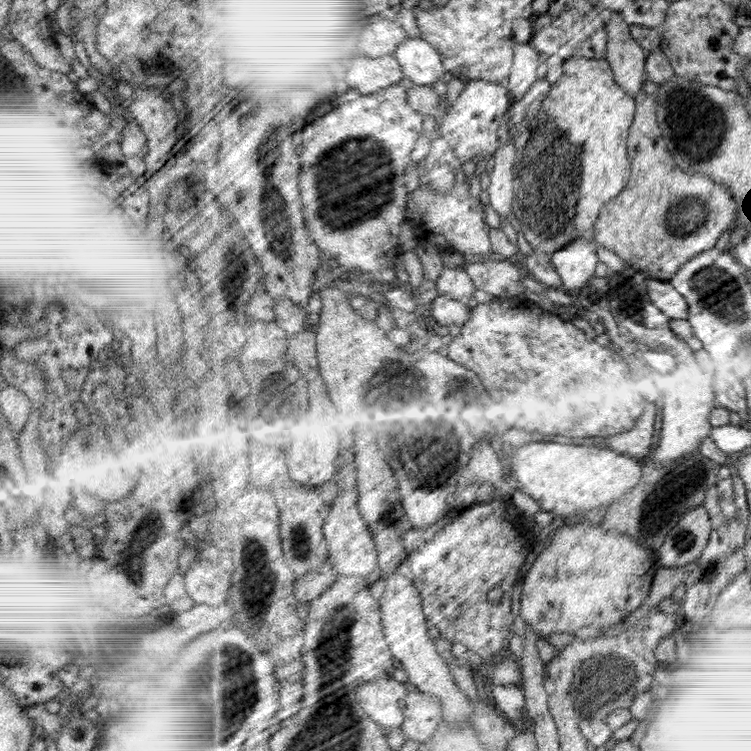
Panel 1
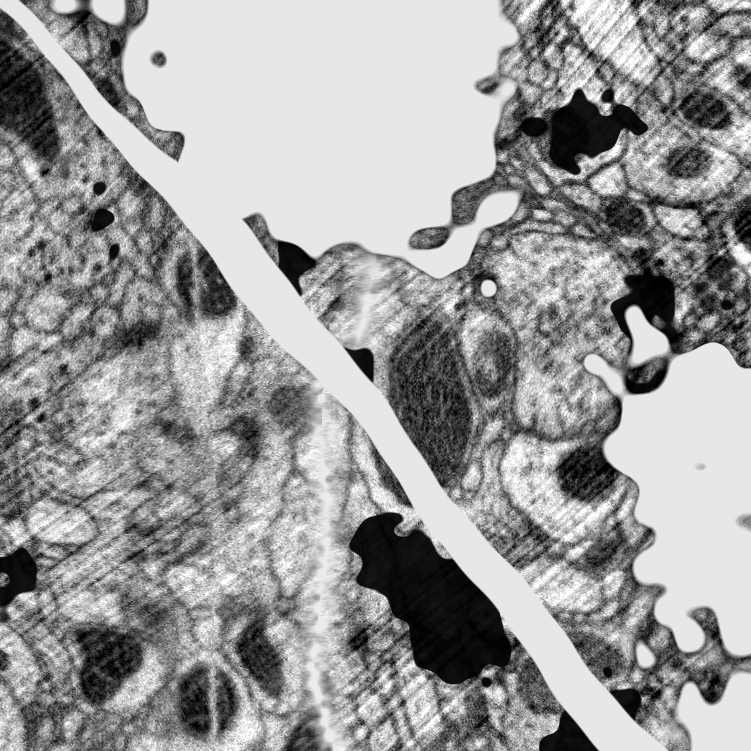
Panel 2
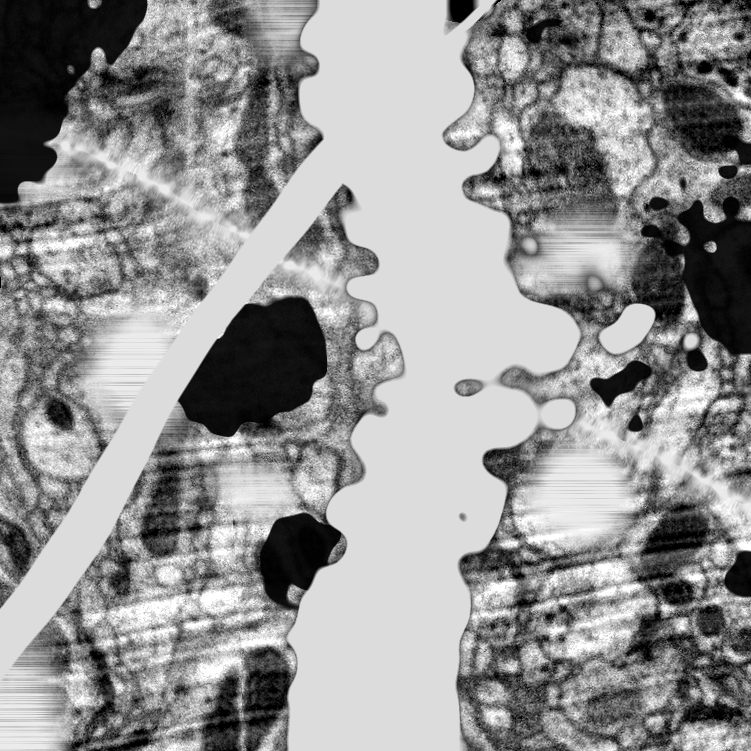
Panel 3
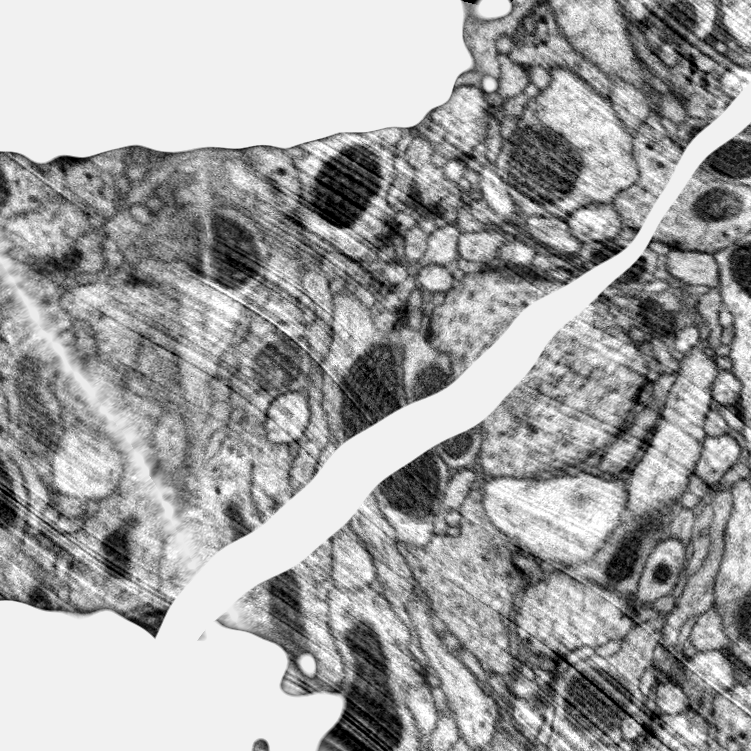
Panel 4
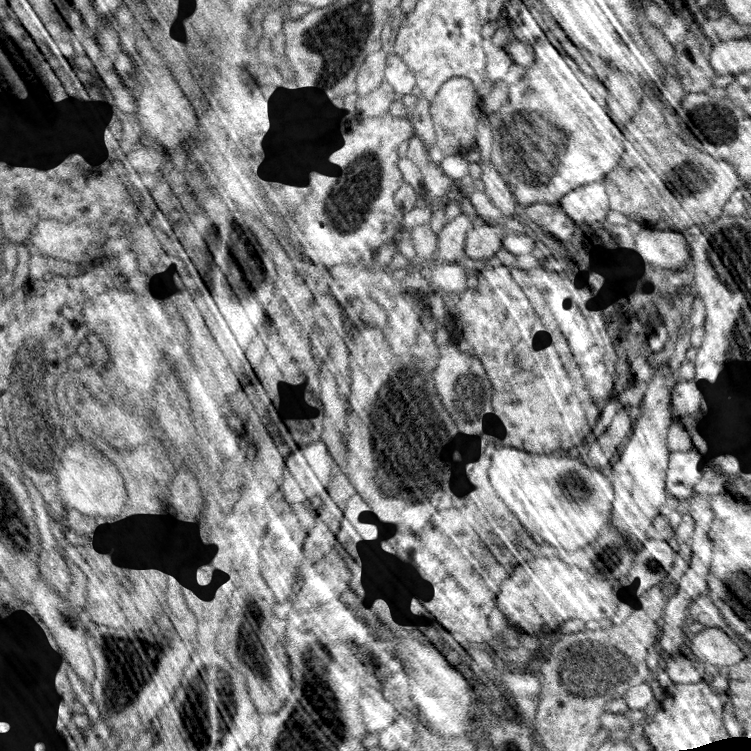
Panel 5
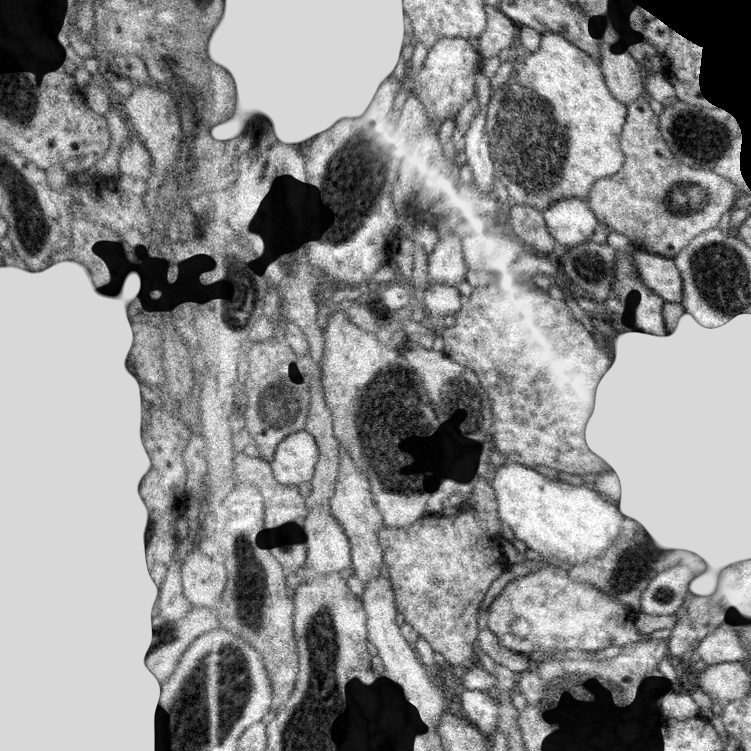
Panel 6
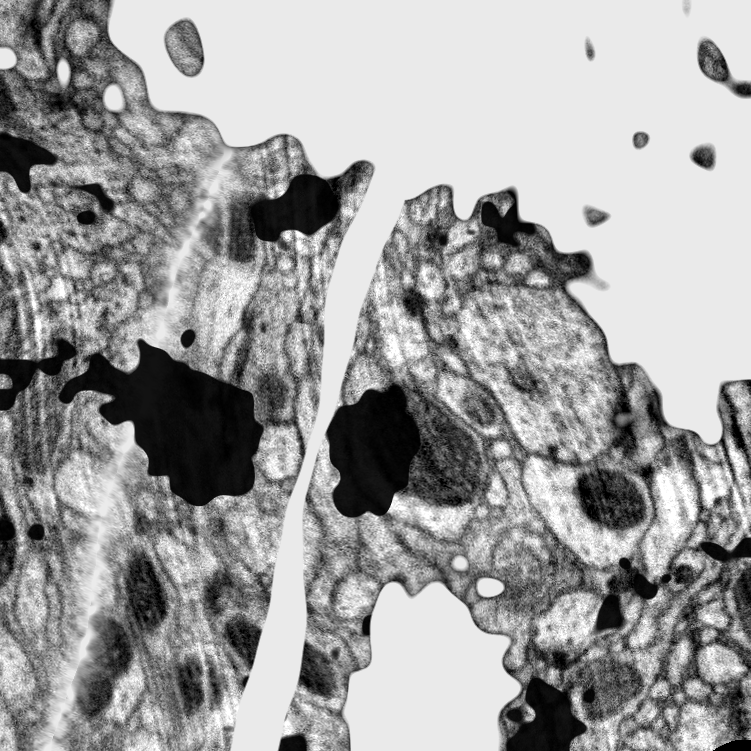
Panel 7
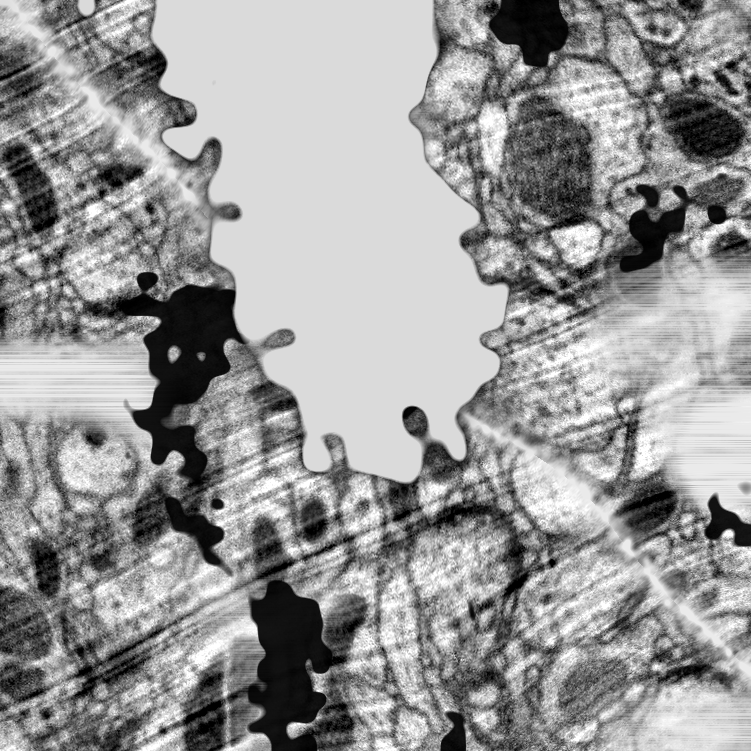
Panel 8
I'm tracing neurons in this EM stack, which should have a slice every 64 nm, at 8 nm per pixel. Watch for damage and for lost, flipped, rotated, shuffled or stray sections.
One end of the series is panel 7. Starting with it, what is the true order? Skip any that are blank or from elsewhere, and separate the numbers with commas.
7, 2, 5, 4, 6, 1, 8, 3

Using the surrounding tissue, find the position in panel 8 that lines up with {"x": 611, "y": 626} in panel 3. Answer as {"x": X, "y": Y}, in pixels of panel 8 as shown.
{"x": 595, "y": 603}

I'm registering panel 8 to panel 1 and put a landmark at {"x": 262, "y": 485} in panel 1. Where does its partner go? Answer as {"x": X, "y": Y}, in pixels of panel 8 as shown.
{"x": 274, "y": 467}

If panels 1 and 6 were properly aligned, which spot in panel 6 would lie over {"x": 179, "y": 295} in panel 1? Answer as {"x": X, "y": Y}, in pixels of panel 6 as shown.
{"x": 182, "y": 319}

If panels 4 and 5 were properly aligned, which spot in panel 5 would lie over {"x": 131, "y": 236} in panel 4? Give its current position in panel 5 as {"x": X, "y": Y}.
{"x": 153, "y": 245}

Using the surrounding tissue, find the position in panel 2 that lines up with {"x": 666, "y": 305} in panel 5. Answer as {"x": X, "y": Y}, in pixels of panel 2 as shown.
{"x": 705, "y": 273}

